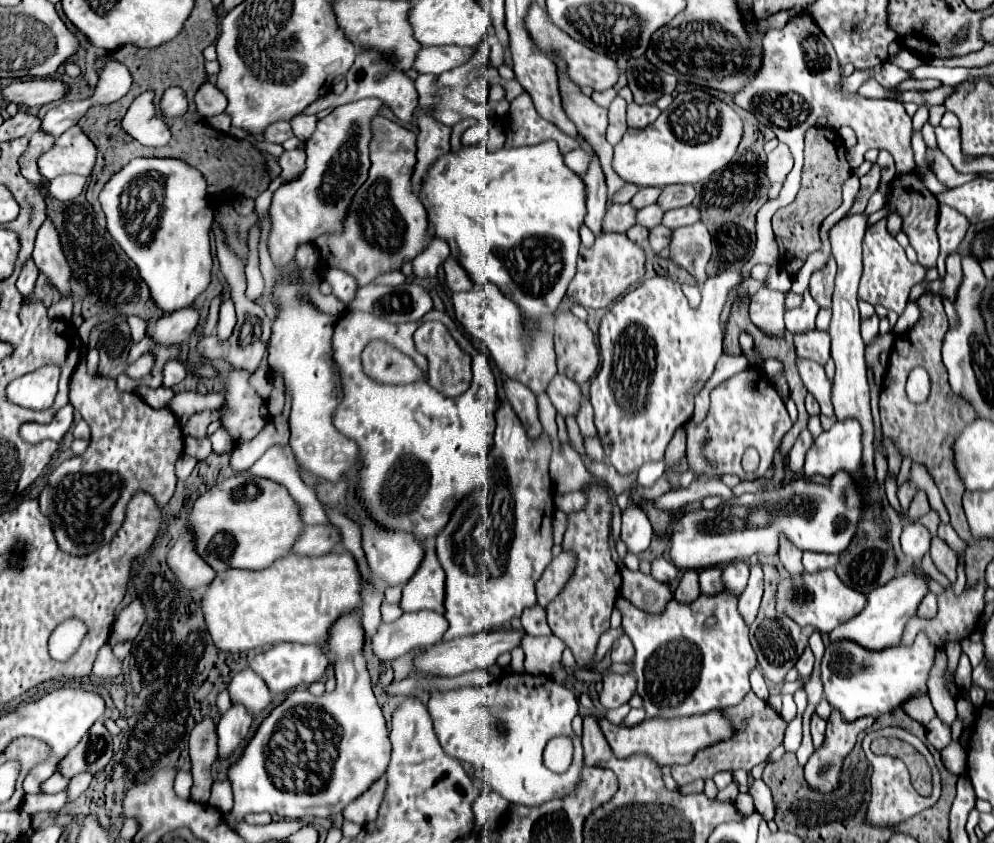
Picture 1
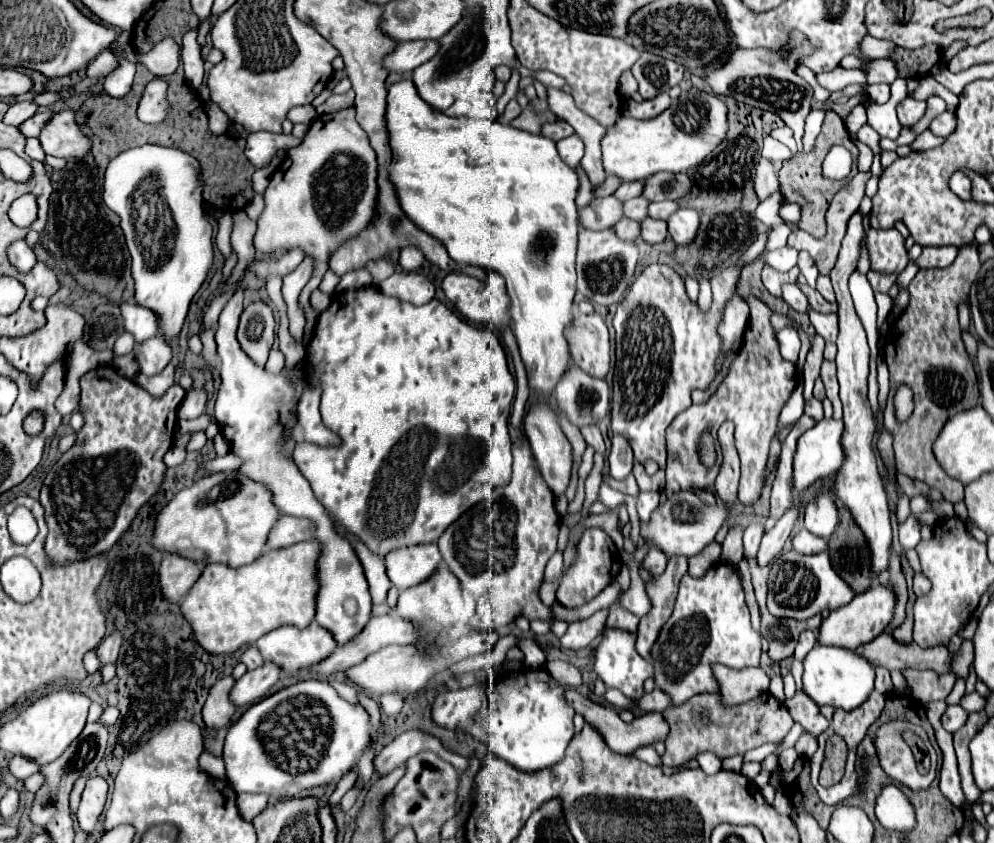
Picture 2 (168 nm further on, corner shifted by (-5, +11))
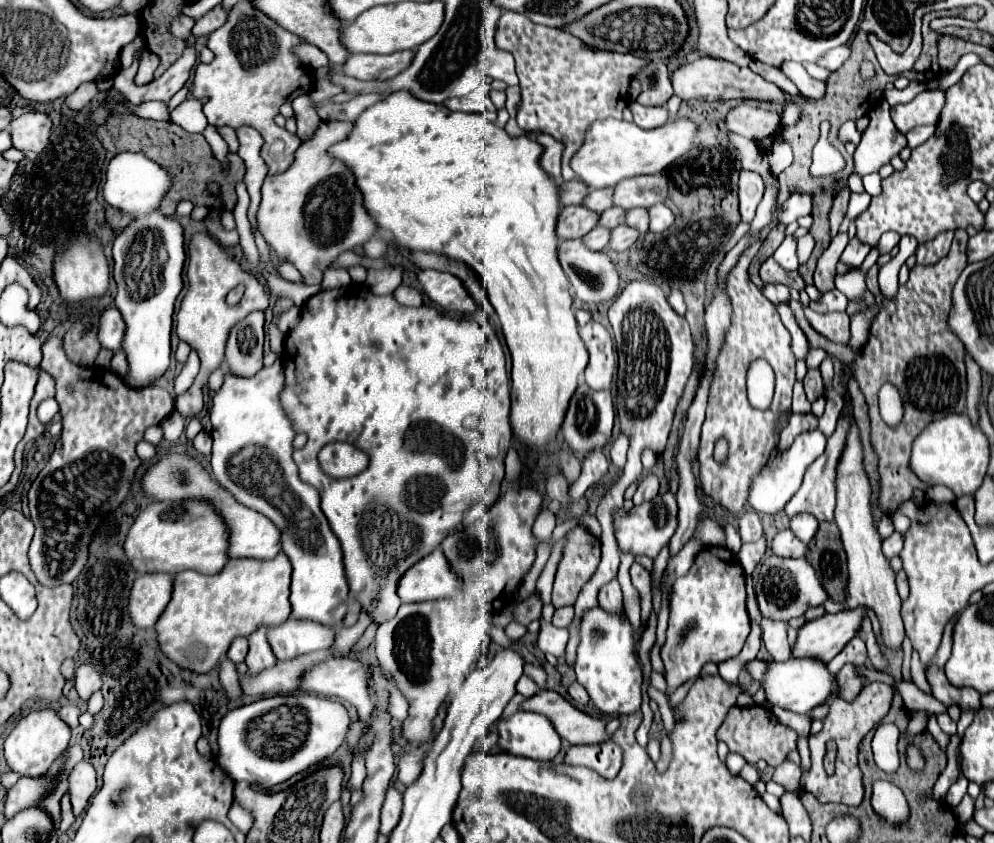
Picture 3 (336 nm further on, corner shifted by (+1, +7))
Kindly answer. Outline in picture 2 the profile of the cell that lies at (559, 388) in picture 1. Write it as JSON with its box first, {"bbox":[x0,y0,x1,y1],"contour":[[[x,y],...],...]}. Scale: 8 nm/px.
{"bbox":[554,366,610,428],"contour":[[[568,366],[568,370],[560,378],[554,392],[556,392],[558,408],[562,412],[566,412],[568,420],[578,428],[586,426],[586,424],[598,424],[606,416],[606,410],[610,406],[610,388],[608,388],[608,384],[604,380],[600,380],[600,378],[588,376],[578,366]]]}

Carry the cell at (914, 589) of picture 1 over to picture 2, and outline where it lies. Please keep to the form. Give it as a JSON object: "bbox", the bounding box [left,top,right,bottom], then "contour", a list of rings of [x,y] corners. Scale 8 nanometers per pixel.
{"bbox":[820,584,896,650],"contour":[[[888,584],[870,586],[866,592],[856,594],[850,604],[830,612],[830,616],[820,626],[820,644],[856,650],[860,644],[868,644],[890,626],[894,618],[894,608],[896,608],[896,592],[892,590],[892,586]]]}

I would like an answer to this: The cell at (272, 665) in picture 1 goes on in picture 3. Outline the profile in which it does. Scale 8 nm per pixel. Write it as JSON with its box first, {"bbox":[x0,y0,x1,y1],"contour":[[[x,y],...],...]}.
{"bbox":[268,618,336,660],"contour":[[[288,618],[284,624],[268,630],[268,642],[278,660],[294,660],[310,652],[326,650],[334,644],[334,636],[336,628],[298,618]]]}

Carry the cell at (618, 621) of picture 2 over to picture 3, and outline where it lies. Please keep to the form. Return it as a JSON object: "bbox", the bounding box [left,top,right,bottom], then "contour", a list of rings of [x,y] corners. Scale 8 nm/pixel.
{"bbox":[598,578,622,612],"contour":[[[616,578],[600,588],[598,602],[608,612],[610,610],[622,610],[622,590],[620,590],[620,584],[618,584]]]}

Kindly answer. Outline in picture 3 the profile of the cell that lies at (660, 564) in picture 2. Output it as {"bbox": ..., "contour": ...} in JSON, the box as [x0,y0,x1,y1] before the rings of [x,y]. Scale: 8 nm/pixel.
{"bbox":[630,562,652,626],"contour":[[[638,562],[632,564],[630,568],[630,578],[634,588],[640,594],[640,602],[642,602],[642,624],[646,626],[650,620],[650,612],[652,612],[652,592],[650,592],[650,574],[644,566],[640,566]]]}

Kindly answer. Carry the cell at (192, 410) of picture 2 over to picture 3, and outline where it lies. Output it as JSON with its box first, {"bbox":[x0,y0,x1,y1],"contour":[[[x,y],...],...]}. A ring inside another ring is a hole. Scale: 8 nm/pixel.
{"bbox":[175,234,268,417],"contour":[[[194,234],[188,244],[188,292],[182,298],[178,316],[176,316],[176,334],[180,340],[188,342],[200,358],[200,372],[196,376],[196,382],[187,392],[177,396],[175,410],[183,417],[194,417],[203,408],[202,388],[208,384],[208,376],[222,364],[224,360],[224,344],[228,338],[230,328],[244,320],[246,314],[254,310],[266,310],[268,308],[268,290],[266,286],[240,262],[232,260],[232,264],[224,264],[222,260],[232,260],[232,256],[220,248],[220,244],[208,236],[208,234]],[[232,270],[232,272],[230,272]],[[244,284],[246,292],[240,302],[240,306],[228,306],[226,294],[232,290],[232,286]]]}

